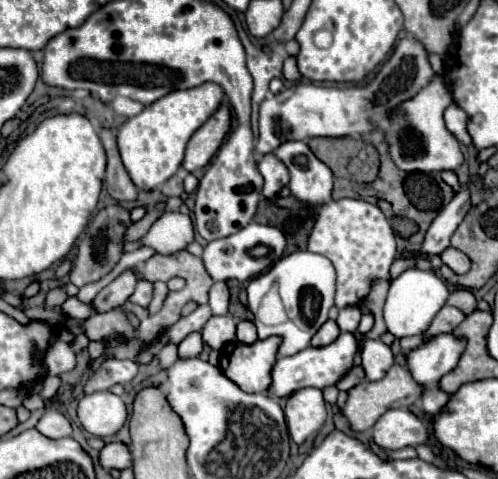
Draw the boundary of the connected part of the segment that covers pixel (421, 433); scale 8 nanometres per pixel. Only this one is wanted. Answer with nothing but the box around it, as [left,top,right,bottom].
[372,408,428,450]

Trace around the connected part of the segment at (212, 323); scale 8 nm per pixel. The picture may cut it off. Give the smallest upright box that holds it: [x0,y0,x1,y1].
[202,316,236,350]

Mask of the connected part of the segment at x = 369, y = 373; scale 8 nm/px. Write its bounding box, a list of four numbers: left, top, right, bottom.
[362,340,394,380]

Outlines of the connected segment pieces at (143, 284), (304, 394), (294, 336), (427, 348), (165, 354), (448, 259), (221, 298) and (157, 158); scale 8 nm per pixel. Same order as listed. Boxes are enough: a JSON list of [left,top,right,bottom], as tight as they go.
[[128,278,154,308],[284,388,326,444],[246,250,336,356],[406,332,466,414],[158,342,178,368],[440,246,470,274],[210,282,230,314],[118,82,224,190]]

